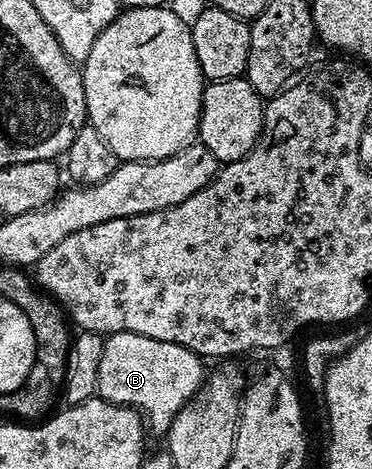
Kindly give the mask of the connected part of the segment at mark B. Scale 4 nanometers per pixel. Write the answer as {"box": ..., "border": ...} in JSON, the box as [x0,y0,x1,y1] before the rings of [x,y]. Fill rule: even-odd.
{"box":[96,332,207,437],"border":[[[110,332],[104,337],[104,342],[96,395],[112,404],[137,409],[148,431],[164,437],[175,416],[201,391],[207,375],[206,361],[187,350],[187,346],[159,342],[143,334]]]}

